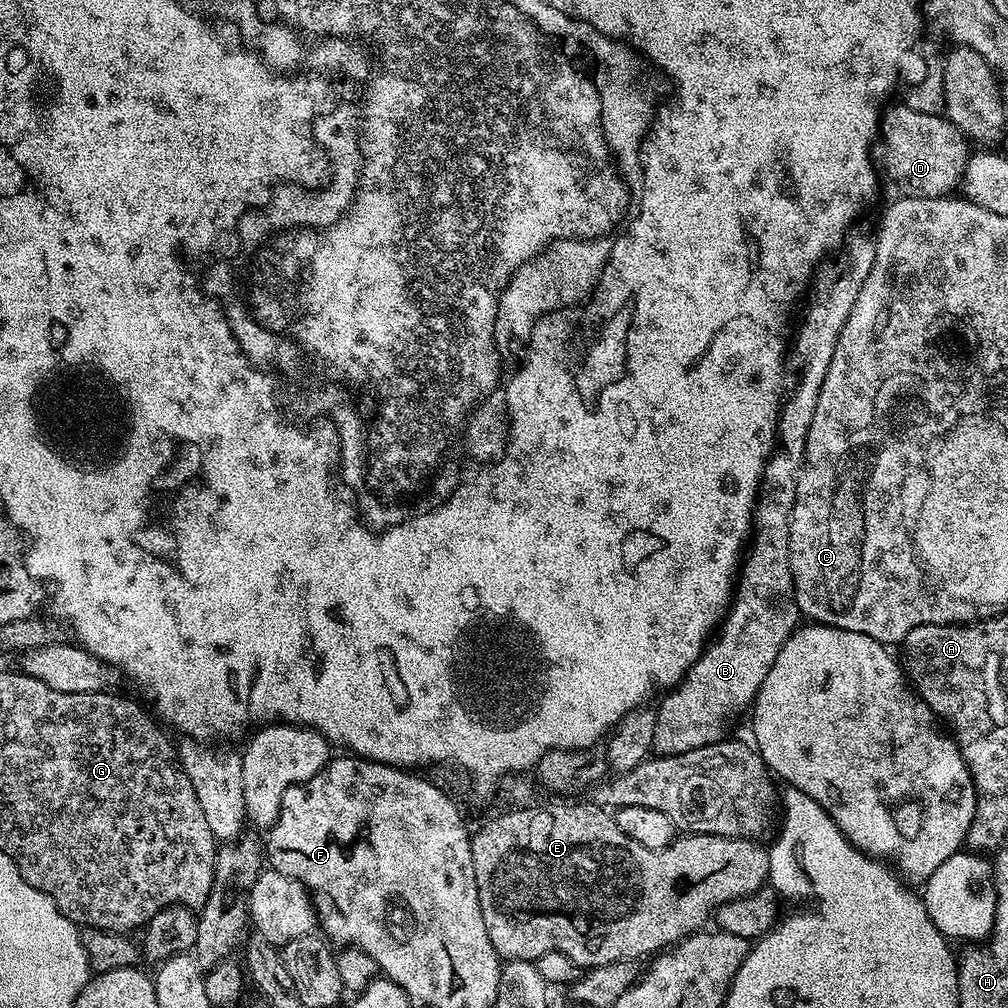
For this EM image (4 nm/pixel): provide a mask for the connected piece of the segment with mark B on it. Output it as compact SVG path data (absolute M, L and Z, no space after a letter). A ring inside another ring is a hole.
M871 235L860 236L852 244L852 253L848 256L848 261L845 262L841 268L825 267L823 271L815 277L814 292L816 288L816 297L812 300L812 305L808 308L808 313L804 316L804 322L800 326L800 337L795 337L794 352L796 348L796 360L800 363L800 381L796 384L796 389L787 393L786 399L781 407L780 415L778 417L778 443L775 445L774 451L768 457L768 464L764 467L764 478L760 481L760 495L756 501L756 510L754 513L754 531L750 537L750 547L747 549L746 555L742 560L742 567L738 572L738 583L734 588L734 595L728 610L728 615L724 617L722 623L719 625L718 631L715 633L714 639L709 643L708 647L704 649L704 653L699 656L694 662L694 666L690 666L688 673L684 675L684 679L667 693L668 696L661 702L660 708L655 709L656 725L654 726L654 740L652 747L659 755L662 756L677 756L683 752L689 752L695 748L701 748L707 744L716 744L719 740L725 739L726 732L724 727L728 724L728 719L731 716L736 716L740 711L751 709L758 690L762 686L762 682L766 682L766 674L770 674L770 666L774 666L774 658L778 658L778 650L782 650L782 646L791 637L792 633L796 631L798 625L802 620L802 613L800 607L796 604L796 591L794 590L794 578L790 570L790 522L792 521L792 511L794 510L794 498L798 494L798 478L800 477L800 469L804 466L804 451L806 450L806 438L810 430L810 422L814 418L814 406L818 406L818 394L822 390L822 382L826 378L826 370L830 366L830 358L834 358L834 346L838 342L838 338L842 334L842 326L846 326L846 318L850 318L850 310L854 310L854 302L858 302L858 290L862 290L862 282L870 274L870 270L874 266L874 258L876 257L876 241Z

